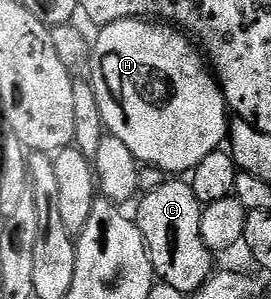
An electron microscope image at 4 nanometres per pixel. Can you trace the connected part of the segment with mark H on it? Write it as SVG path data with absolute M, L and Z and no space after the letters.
M125 19L124 21L110 23L97 33L99 35L92 39L92 46L88 51L88 68L90 67L88 78L96 93L96 105L100 105L102 125L109 134L115 135L120 141L124 141L124 145L128 145L128 149L132 149L132 153L137 157L139 164L147 167L158 167L171 176L178 177L183 174L181 171L193 172L194 167L200 165L200 161L204 161L204 157L208 157L208 153L219 150L227 142L231 116L228 114L222 89L218 86L218 81L214 78L201 50L183 32L162 21Z

